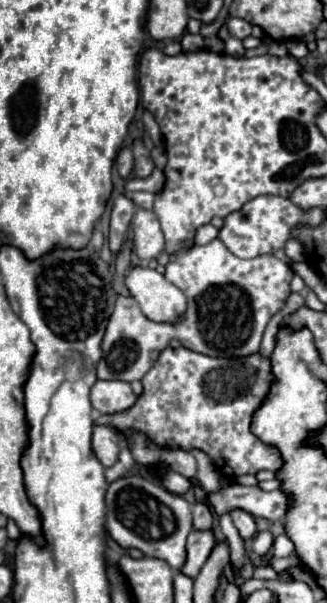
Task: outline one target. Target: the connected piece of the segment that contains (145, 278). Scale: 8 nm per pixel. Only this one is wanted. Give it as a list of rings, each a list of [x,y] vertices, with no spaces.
[[[133,265],[125,275],[125,285],[151,321],[175,321],[185,313],[187,299],[181,289],[169,283],[159,271]]]

